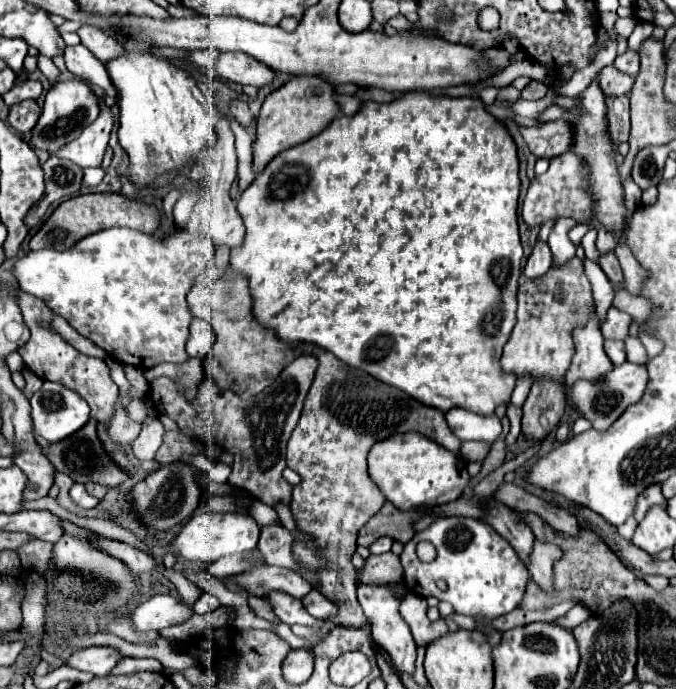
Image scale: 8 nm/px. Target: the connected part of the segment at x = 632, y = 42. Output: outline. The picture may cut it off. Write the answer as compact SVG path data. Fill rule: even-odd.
M637 22L633 34L629 36L629 50L639 52L639 46L651 36L651 32L653 32L653 26L645 26L643 22Z

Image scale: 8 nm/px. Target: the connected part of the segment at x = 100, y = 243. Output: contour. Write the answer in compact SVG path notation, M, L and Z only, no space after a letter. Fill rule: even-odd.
M107 228L81 238L65 252L29 252L15 264L15 278L23 292L47 302L47 306L63 316L79 334L93 340L117 362L131 366L147 364L147 368L151 368L161 362L187 362L185 344L189 340L193 314L185 296L191 290L195 276L205 270L209 258L213 258L213 244L205 236L191 234L187 228L175 228L165 242L157 242L153 236L135 230Z

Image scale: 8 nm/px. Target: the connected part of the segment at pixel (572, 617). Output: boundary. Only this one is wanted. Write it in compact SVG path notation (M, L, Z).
M577 604L577 606L573 606L565 616L557 618L555 622L565 624L565 628L575 628L575 626L579 626L581 622L585 622L585 618L589 618L589 616L591 616L591 612L589 612L583 604Z

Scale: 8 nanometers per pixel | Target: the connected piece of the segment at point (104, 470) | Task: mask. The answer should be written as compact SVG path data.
M89 420L81 430L77 430L69 438L63 438L61 442L51 444L41 450L59 472L71 476L75 482L81 482L81 484L97 482L97 484L107 484L107 486L119 486L125 480L129 480L129 474L103 448L103 442L97 436L97 420Z

